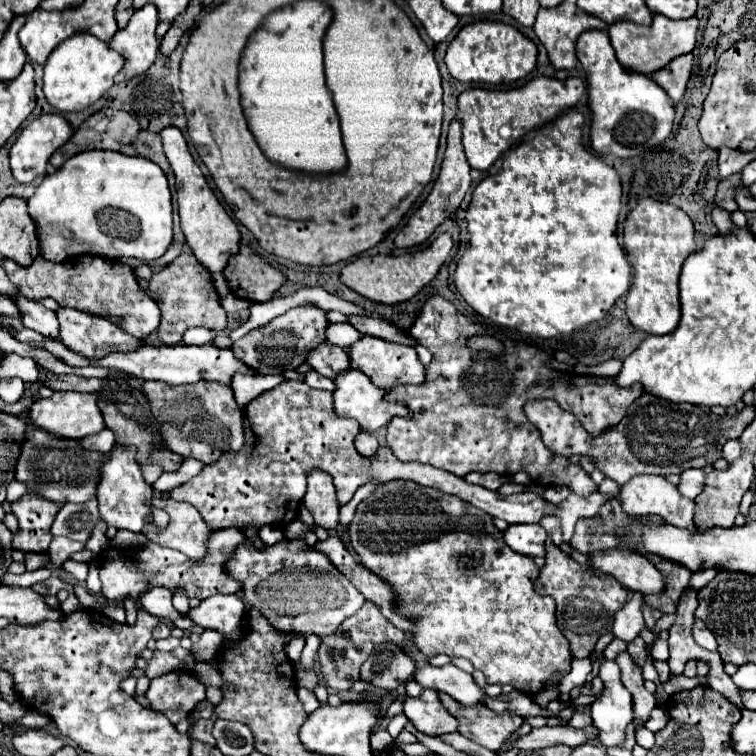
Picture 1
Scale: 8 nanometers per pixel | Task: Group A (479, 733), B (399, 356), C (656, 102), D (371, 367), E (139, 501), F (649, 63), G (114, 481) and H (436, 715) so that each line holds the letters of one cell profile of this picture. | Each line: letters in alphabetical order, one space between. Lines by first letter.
A
B D
C
E G
F
H

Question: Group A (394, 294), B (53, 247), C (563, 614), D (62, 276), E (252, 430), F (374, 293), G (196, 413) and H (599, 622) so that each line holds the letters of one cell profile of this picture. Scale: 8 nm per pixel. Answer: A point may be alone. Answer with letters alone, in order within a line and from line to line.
A F
B
C H
D
E
G

